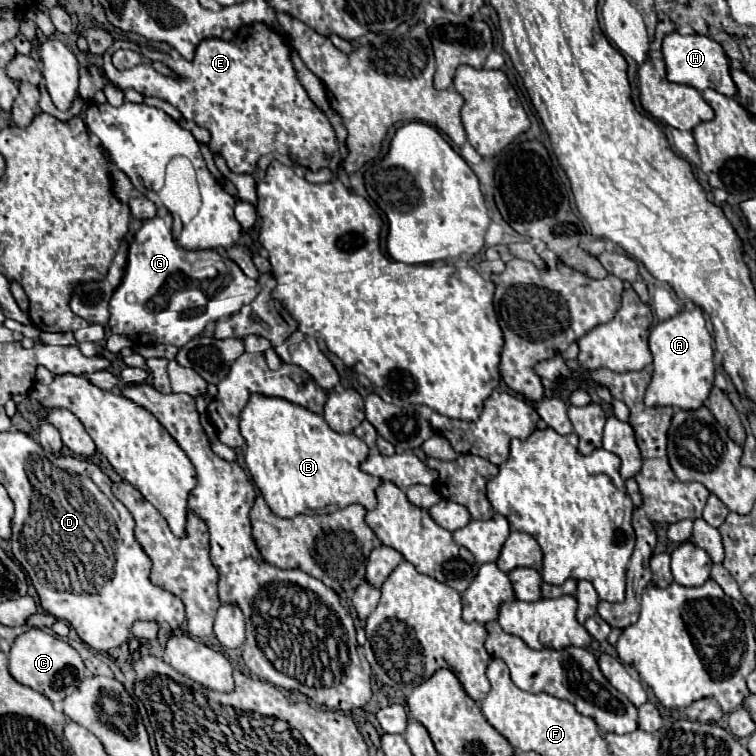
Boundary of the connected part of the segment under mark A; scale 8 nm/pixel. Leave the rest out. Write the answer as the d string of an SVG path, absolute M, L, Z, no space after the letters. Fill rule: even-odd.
M680 311L678 315L660 321L650 331L650 353L654 357L652 381L646 389L644 403L648 407L678 407L692 411L704 405L714 383L714 351L712 335L706 329L702 311Z

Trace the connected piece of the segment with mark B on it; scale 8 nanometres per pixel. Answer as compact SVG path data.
M260 393L250 397L240 413L238 425L246 441L246 469L278 517L290 519L328 505L346 507L358 503L368 511L376 507L374 491L380 481L360 471L360 463L368 457L368 445L354 433L336 433L322 415L280 397Z

